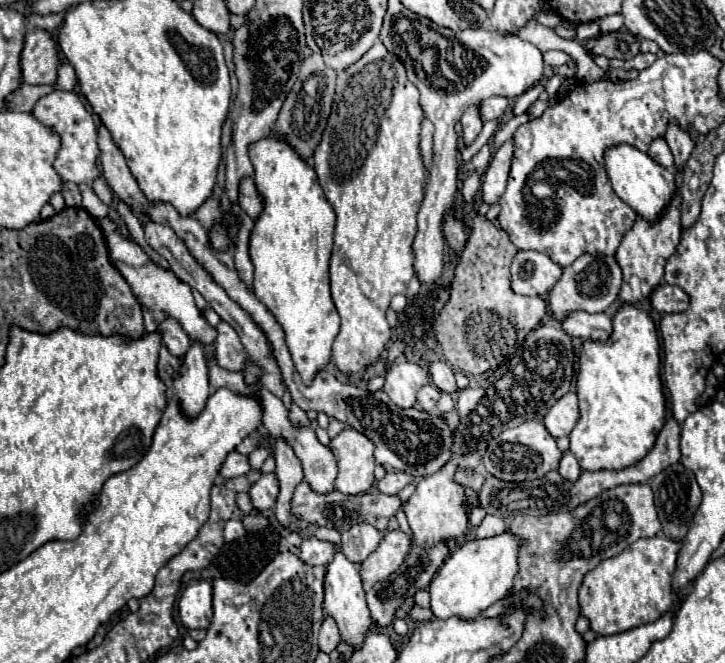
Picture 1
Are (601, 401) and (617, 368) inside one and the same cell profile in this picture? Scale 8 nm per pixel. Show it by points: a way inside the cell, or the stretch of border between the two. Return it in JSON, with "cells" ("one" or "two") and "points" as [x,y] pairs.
{"cells":"one","points":[[601,379]]}

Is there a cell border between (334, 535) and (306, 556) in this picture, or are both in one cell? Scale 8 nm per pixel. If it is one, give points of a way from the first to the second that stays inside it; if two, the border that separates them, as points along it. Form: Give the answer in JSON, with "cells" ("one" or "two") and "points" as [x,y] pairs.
{"cells":"two","points":[[315,535],[319,538],[319,541],[331,542],[332,544],[335,544],[339,547]]}

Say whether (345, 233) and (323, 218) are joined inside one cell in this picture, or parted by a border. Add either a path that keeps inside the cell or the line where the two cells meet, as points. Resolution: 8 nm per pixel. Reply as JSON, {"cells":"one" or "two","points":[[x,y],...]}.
{"cells":"two","points":[[311,162],[324,196],[334,209],[334,214],[336,215],[334,245],[329,263],[329,279],[332,300],[338,313]]}

